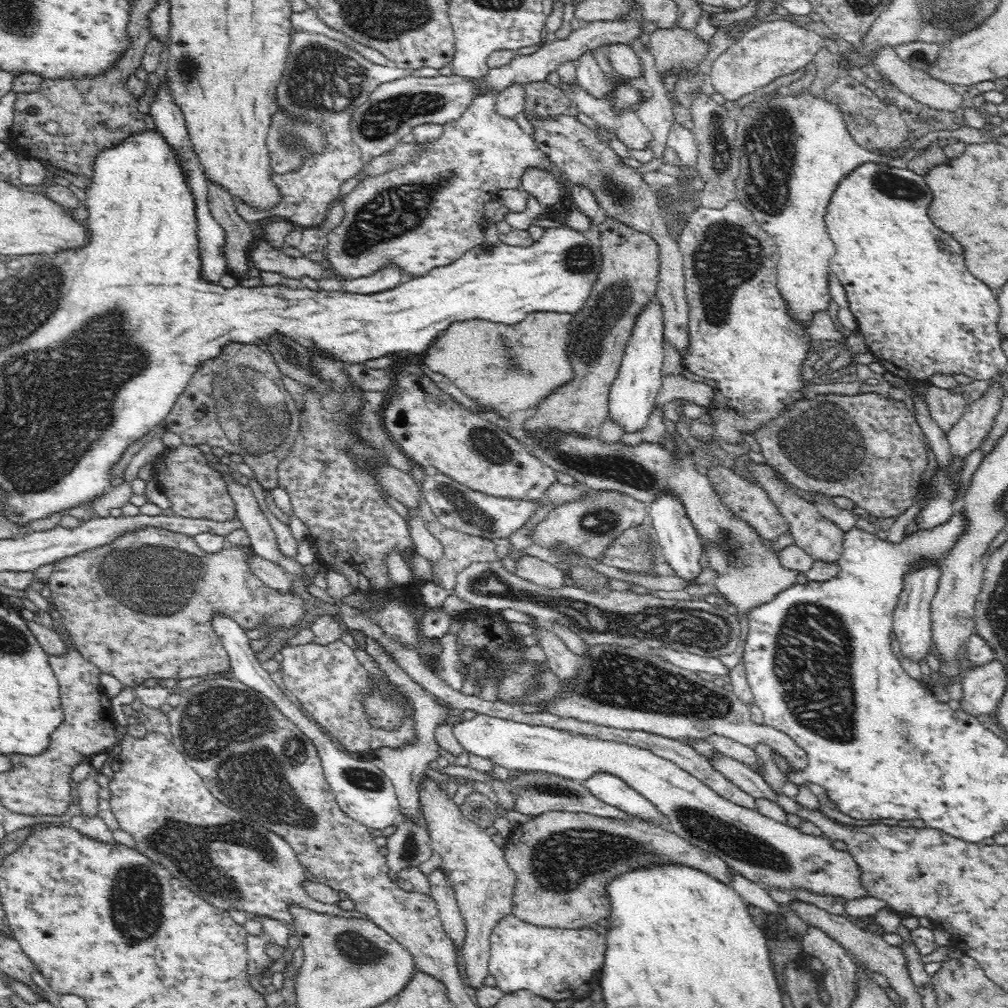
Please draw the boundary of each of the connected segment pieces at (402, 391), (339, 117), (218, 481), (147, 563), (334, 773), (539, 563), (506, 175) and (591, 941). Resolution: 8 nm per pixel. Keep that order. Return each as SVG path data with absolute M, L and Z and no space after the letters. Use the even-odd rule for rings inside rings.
M400 362L398 366L398 390L394 390L384 410L384 424L400 450L408 458L414 458L414 463L432 466L488 496L542 502L546 488L558 482L556 471L536 458L521 440L500 430L496 424L470 414L466 407L440 390L426 376L426 371L427 365L412 362Z
M300 31L294 33L291 38L287 66L284 67L281 84L275 93L276 105L295 118L312 120L313 124L320 126L324 130L326 146L324 152L306 159L299 170L271 174L271 180L277 185L281 196L281 201L275 207L270 210L254 211L252 207L244 206L242 202L235 203L238 214L246 222L254 225L263 218L278 218L278 216L300 228L322 224L328 214L328 208L336 203L340 186L348 178L354 178L365 166L360 148L354 143L350 129L352 108L356 100L370 96L380 84L393 82L410 74L410 71L393 65L373 64L354 49L324 35Z
M188 445L170 450L156 464L156 478L164 490L164 495L171 503L174 514L188 519L208 519L210 521L234 521L237 517L237 507L227 489L223 475L210 468L210 459L204 458L204 453L197 446Z
M146 526L135 529L134 531L126 532L125 534L122 534L122 536L116 538L113 542L110 542L109 544L92 548L84 552L80 552L79 554L76 554L74 557L70 556L61 559L60 561L57 561L56 563L53 564L54 570L52 574L49 576L49 579L45 580L45 585L48 586L48 588L50 588L51 590L53 608L58 610L58 614L60 614L61 616L60 619L61 624L65 626L66 632L68 632L68 636L70 636L72 640L72 644L76 646L76 648L80 651L80 654L88 662L94 663L104 673L110 674L110 676L114 676L114 680L121 681L121 683L125 686L131 687L140 686L140 684L142 684L144 680L148 678L156 678L156 680L166 680L168 683L174 683L179 680L184 680L184 678L192 678L193 676L202 676L203 674L212 674L213 672L226 672L226 670L230 670L230 659L228 659L228 653L226 653L226 649L224 649L224 646L220 643L219 637L216 635L216 632L213 630L213 626L211 625L211 620L213 619L213 616L216 614L226 615L230 617L230 619L234 619L234 621L236 621L236 623L238 623L238 625L240 625L240 627L244 631L260 629L263 626L263 624L269 624L269 626L272 626L272 629L289 628L294 626L297 627L302 623L304 619L308 618L308 610L310 608L308 607L308 603L306 601L302 601L302 599L297 595L294 595L294 593L291 592L280 593L277 590L274 590L269 586L266 586L250 571L249 568L250 556L252 556L252 549L250 550L250 554L248 554L248 550L246 550L246 548L232 548L232 550L220 550L220 552L214 552L214 554L212 554L211 552L206 552L205 550L202 550L200 547L198 547L195 538L193 538L192 536L176 533L173 531L168 531L165 529L155 528L154 526Z
M316 721L314 726L308 726L307 738L316 745L326 781L340 809L352 820L374 830L382 830L396 824L396 818L401 814L400 803L392 782L380 768L368 757L360 756L360 759L356 759L351 755L346 756L344 749L336 741L327 741L326 734L322 732L321 726Z
M522 557L517 561L517 576L546 588L565 586L565 572L538 558Z
M496 90L481 92L471 102L470 106L466 108L466 112L462 113L462 116L459 116L454 121L446 122L446 124L443 125L443 133L438 140L423 143L424 148L422 148L422 154L420 154L416 160L412 160L408 162L408 164L404 164L404 166L398 166L398 168L389 170L384 174L380 174L380 176L365 178L363 181L359 182L350 193L343 196L340 201L345 208L343 223L327 236L328 245L324 250L326 263L331 268L335 268L335 274L337 274L339 280L344 280L344 278L345 280L351 280L352 278L372 276L374 272L378 272L378 270L388 266L390 263L396 263L404 272L418 275L430 272L432 268L438 268L439 265L454 261L456 257L462 256L464 252L484 244L484 234L482 231L485 226L485 216L488 214L491 201L493 200L490 196L490 190L496 190L496 188L500 188L500 190L510 188L520 189L522 175L526 170L532 168L552 170L552 175L560 174L560 170L551 163L546 157L546 154L544 154L534 142L532 135L528 135L526 132L522 131L522 128L516 123L515 119L506 118L494 109L494 104L496 104L496 100L499 98L500 94L501 92L497 92Z
M513 913L502 916L490 936L488 969L503 993L528 990L541 998L563 1005L573 995L585 994L594 985L598 968L602 968L606 941L591 928L553 928L528 924Z

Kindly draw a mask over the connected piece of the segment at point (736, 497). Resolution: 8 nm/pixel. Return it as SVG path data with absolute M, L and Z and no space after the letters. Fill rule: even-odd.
M721 465L710 466L707 476L714 491L720 497L720 501L726 505L726 509L730 509L730 512L734 515L741 517L750 527L756 530L756 533L761 534L764 538L770 538L770 541L774 543L779 536L791 532L789 525L766 493L766 489L763 489L759 483L752 483L750 480L735 474L732 468L729 469Z

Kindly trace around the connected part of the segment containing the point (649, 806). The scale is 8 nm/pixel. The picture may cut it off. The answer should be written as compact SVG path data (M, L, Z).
M601 772L594 774L583 784L598 799L623 810L637 820L665 826L666 817L660 814L660 811L654 807L650 800L627 785L624 780L610 773Z

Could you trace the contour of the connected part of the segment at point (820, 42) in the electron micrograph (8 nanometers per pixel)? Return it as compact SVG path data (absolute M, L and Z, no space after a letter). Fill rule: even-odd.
M763 21L748 29L738 41L730 44L728 50L712 64L708 78L712 79L716 92L725 99L738 101L743 96L754 94L760 88L768 86L776 78L802 70L824 46L825 42L818 32L801 28L794 21Z

